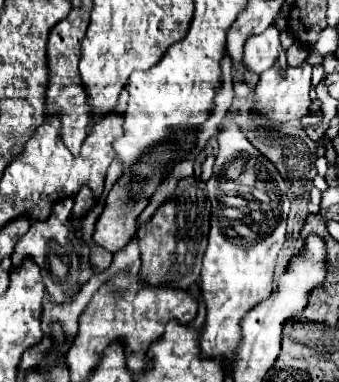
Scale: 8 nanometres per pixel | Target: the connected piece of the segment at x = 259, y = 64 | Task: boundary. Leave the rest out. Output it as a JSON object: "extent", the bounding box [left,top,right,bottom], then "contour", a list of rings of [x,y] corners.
{"extent":[244,25,286,73],"contour":[[[270,25],[264,33],[250,35],[244,43],[244,63],[250,71],[262,73],[274,65],[274,61],[280,59],[282,69],[286,67],[286,53],[280,45],[280,31]]]}

